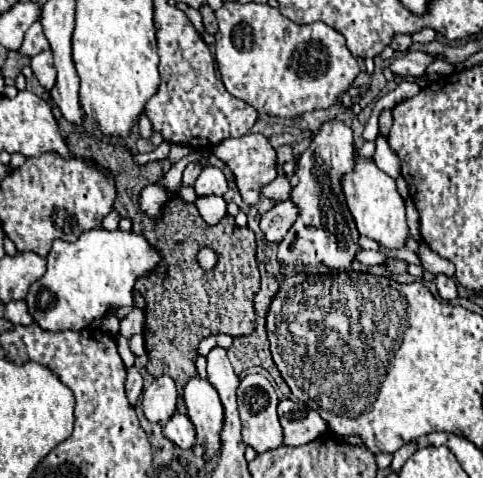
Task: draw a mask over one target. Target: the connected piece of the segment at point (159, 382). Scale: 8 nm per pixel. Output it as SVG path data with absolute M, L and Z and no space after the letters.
M167 374L155 378L143 390L143 412L149 422L165 424L175 414L175 402L177 402L175 382Z

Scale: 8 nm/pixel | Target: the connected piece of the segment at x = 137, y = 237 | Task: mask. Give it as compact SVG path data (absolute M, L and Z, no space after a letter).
M93 228L77 242L55 240L47 256L47 272L27 292L27 308L33 320L47 332L85 330L109 310L135 306L133 286L139 278L161 268L163 252L149 244L143 234Z

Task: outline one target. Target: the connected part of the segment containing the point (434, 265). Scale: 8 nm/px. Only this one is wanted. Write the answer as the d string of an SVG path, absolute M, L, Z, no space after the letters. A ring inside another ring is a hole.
M417 240L417 246L419 246L417 256L419 256L419 260L421 260L421 266L423 266L427 272L431 272L431 274L445 274L445 276L449 276L449 278L455 276L455 264L453 264L453 262L449 262L449 260L443 258L443 256L439 256L437 252L433 252L423 240Z

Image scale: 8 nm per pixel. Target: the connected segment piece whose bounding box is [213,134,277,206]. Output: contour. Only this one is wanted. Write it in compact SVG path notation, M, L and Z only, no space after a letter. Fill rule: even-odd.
M245 134L245 136L235 138L235 140L223 140L221 144L217 144L213 148L213 154L231 168L243 200L247 204L251 204L251 206L259 200L261 188L277 178L275 150L273 150L273 146L269 144L269 140L263 134Z

